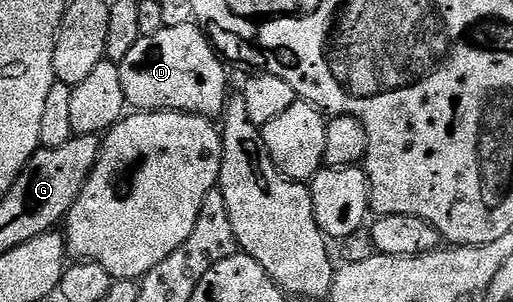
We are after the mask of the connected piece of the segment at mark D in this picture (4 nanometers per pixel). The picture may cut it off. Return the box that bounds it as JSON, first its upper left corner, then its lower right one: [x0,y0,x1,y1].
[120,22,230,117]

